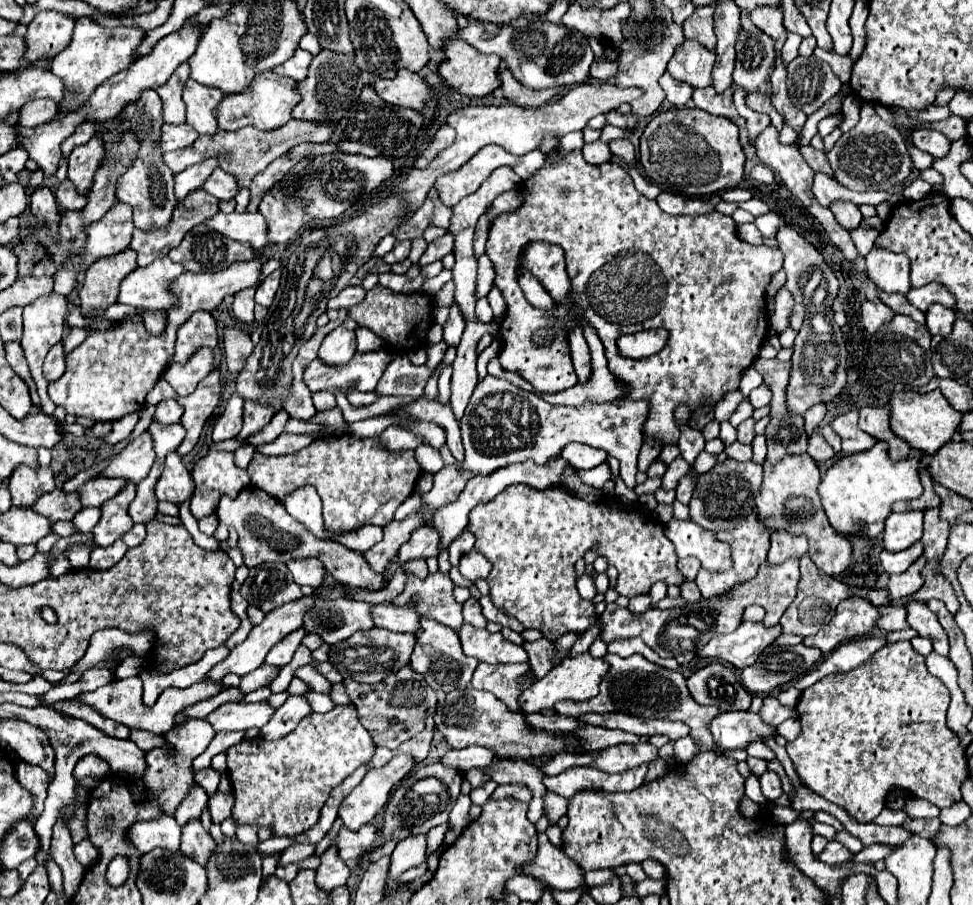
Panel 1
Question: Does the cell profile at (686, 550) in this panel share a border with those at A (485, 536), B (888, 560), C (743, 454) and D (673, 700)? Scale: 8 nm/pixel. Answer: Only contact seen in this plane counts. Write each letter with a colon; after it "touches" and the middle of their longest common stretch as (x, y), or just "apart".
A: touches (669, 540)
B: apart
C: apart
D: apart

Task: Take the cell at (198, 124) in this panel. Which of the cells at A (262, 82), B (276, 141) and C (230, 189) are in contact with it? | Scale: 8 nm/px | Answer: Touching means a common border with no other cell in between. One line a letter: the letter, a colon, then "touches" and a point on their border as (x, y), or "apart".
A: touches (217, 113)
B: touches (209, 135)
C: apart

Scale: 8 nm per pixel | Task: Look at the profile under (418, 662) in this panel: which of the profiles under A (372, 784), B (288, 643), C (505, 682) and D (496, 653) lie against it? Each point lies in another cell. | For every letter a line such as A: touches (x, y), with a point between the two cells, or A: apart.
A: apart
B: apart
C: touches (472, 674)
D: touches (462, 649)

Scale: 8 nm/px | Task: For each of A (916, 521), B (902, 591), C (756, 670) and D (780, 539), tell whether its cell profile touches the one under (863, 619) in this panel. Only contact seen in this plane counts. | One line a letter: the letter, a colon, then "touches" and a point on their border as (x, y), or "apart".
A: apart
B: apart
C: touches (814, 648)
D: apart

